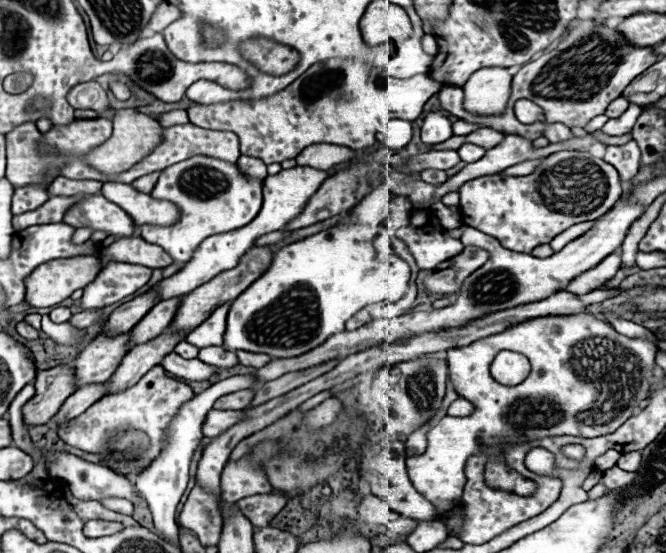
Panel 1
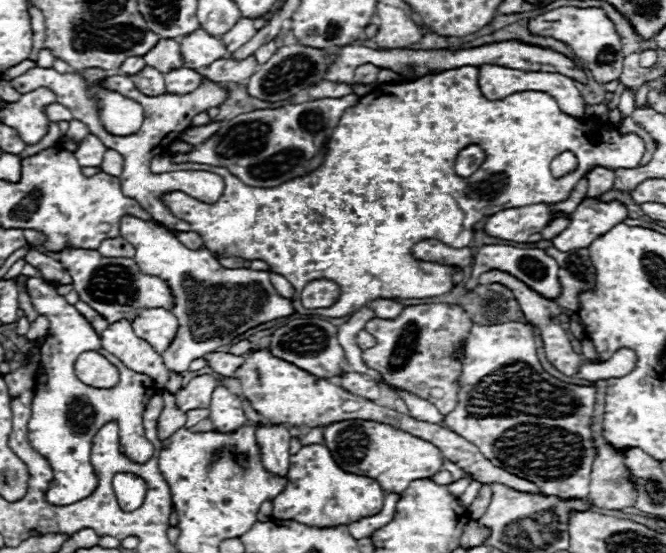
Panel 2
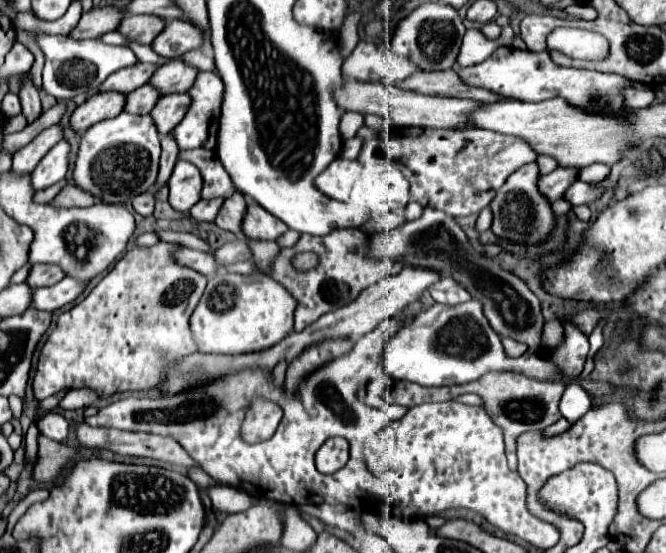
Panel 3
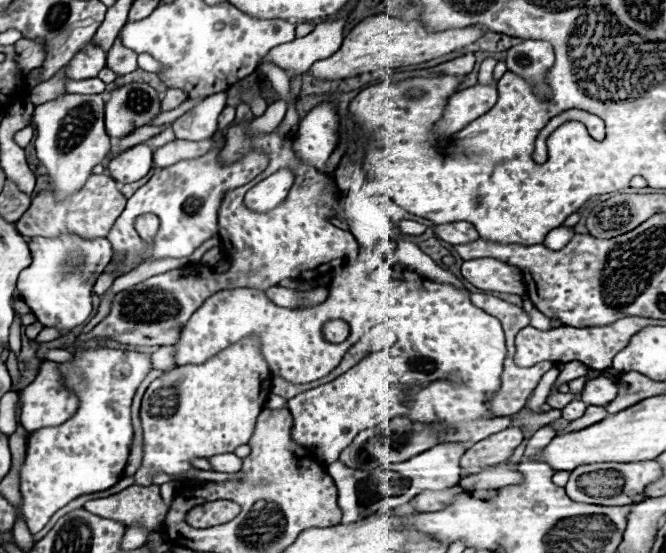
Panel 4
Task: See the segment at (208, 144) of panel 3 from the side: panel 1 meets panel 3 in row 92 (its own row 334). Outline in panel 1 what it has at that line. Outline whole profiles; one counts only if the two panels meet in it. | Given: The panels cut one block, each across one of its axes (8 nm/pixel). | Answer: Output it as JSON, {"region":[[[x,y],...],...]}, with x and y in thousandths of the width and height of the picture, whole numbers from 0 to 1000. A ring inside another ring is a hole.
{"region":[[[333,550],[324,564],[318,564],[318,575],[306,579],[303,590],[297,590],[291,600],[282,604],[282,618],[294,629],[309,629],[309,626],[333,626],[333,611],[339,600],[339,571],[342,571],[342,550]]]}

